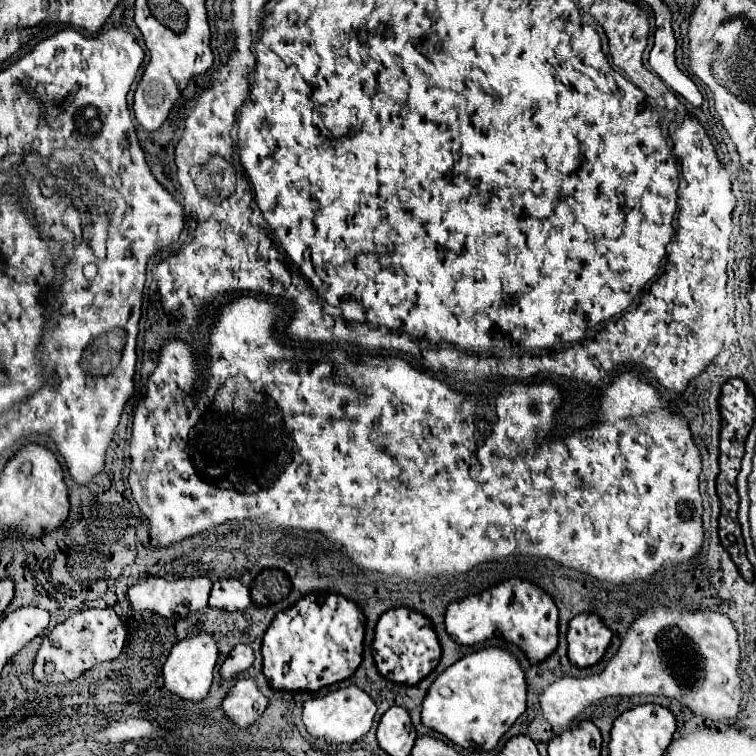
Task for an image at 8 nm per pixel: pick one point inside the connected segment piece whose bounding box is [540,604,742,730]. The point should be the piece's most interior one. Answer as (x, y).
(690, 655)

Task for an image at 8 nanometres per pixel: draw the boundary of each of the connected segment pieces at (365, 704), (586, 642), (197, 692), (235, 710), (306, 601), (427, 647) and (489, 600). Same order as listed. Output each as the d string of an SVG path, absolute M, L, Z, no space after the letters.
M348 686L328 692L326 696L308 698L304 702L302 720L314 738L324 738L330 744L342 744L356 742L360 736L364 736L372 726L376 710L378 710L376 702L364 690L360 690L358 686Z
M582 612L568 624L568 658L578 668L586 668L596 664L608 644L610 644L612 632L602 622L598 614Z
M206 632L186 636L184 640L174 644L174 648L170 650L170 656L168 656L168 660L166 660L164 668L162 668L164 686L170 692L178 694L180 698L198 702L198 700L206 698L206 694L208 694L208 688L212 684L212 672L214 672L216 660L218 660L218 642L214 640L214 636L210 636Z
M240 678L228 690L222 702L222 708L232 722L246 728L266 710L266 704L268 704L268 698L260 692L260 688L256 686L256 680Z
M310 592L300 598L288 610L282 610L272 620L268 634L264 634L262 642L262 656L264 656L264 674L270 686L278 690L310 690L316 692L324 686L350 678L362 662L362 642L364 642L364 626L366 616L362 614L360 606L340 594L332 592Z
M392 608L380 616L372 650L376 668L380 674L384 674L384 678L392 678L394 682L410 686L424 680L436 668L442 654L432 620L410 608Z
M508 578L508 580L504 580L504 582L496 584L496 586L490 586L488 590L484 590L480 594L472 594L468 598L462 598L458 602L448 604L446 632L458 644L472 646L472 644L484 642L484 640L492 638L496 630L500 630L506 640L520 646L526 652L526 656L530 658L530 662L540 662L540 660L544 660L546 656L550 656L556 650L556 644L558 644L558 608L556 608L550 594L546 594L542 588L538 588L536 584L532 584L528 580L522 580L522 578Z

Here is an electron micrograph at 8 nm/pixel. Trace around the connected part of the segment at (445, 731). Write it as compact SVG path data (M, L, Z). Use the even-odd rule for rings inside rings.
M498 646L470 652L444 670L422 702L422 722L468 750L492 750L526 710L526 676L518 658Z

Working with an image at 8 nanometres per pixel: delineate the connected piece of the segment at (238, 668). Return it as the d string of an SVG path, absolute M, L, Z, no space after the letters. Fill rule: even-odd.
M238 644L232 648L228 658L224 660L220 674L222 674L222 678L232 678L232 676L244 672L246 668L250 668L252 662L254 662L254 650L248 644Z

